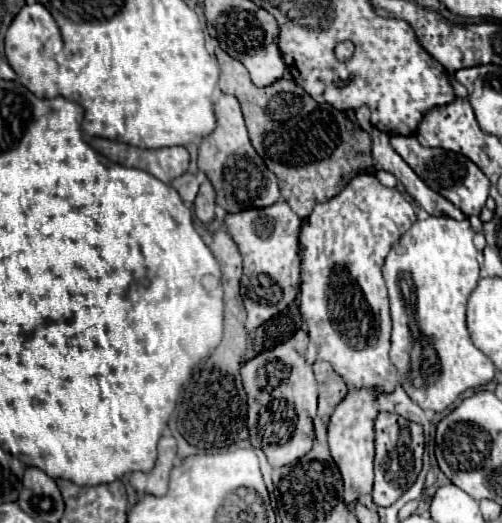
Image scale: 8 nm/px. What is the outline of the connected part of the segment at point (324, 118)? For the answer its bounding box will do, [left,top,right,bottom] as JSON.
[217,52,375,220]

